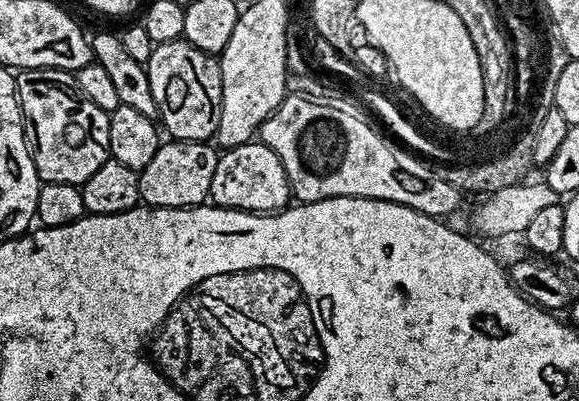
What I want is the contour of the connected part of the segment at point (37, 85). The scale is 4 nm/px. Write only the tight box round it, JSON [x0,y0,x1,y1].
[17,68,111,186]

